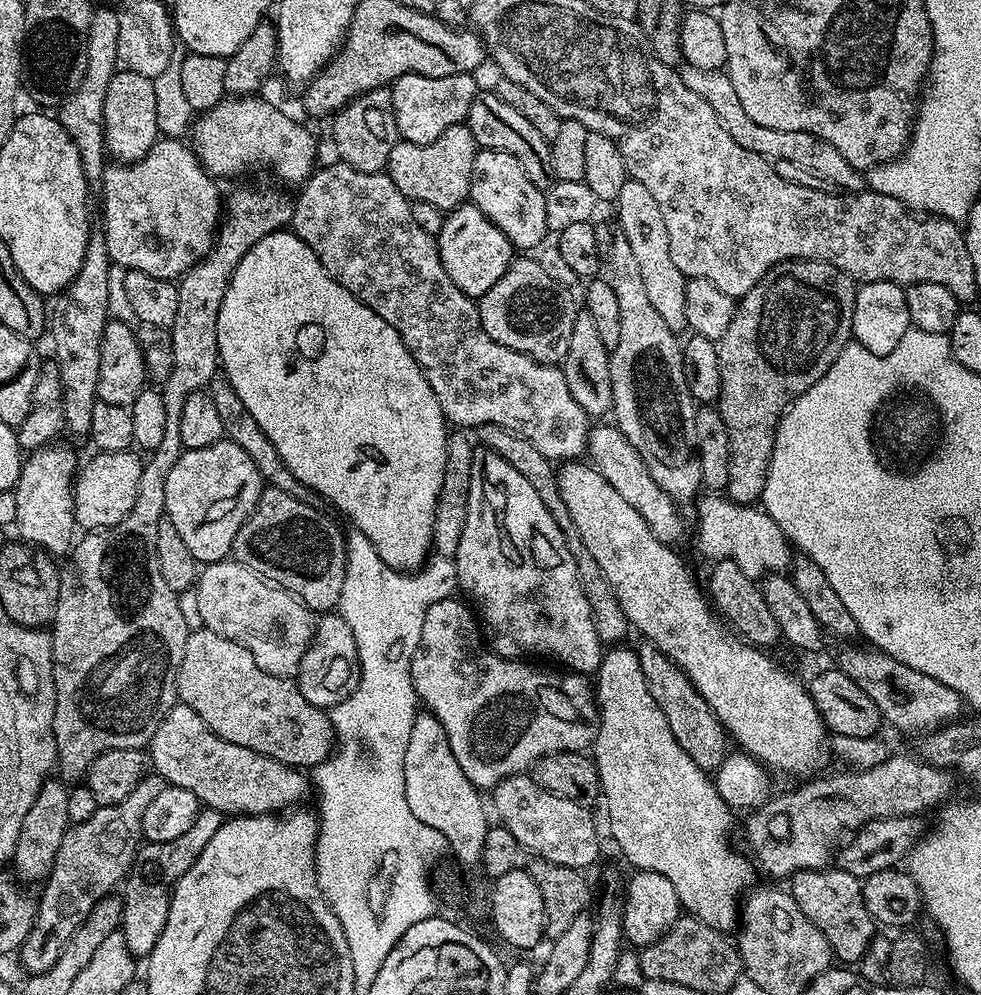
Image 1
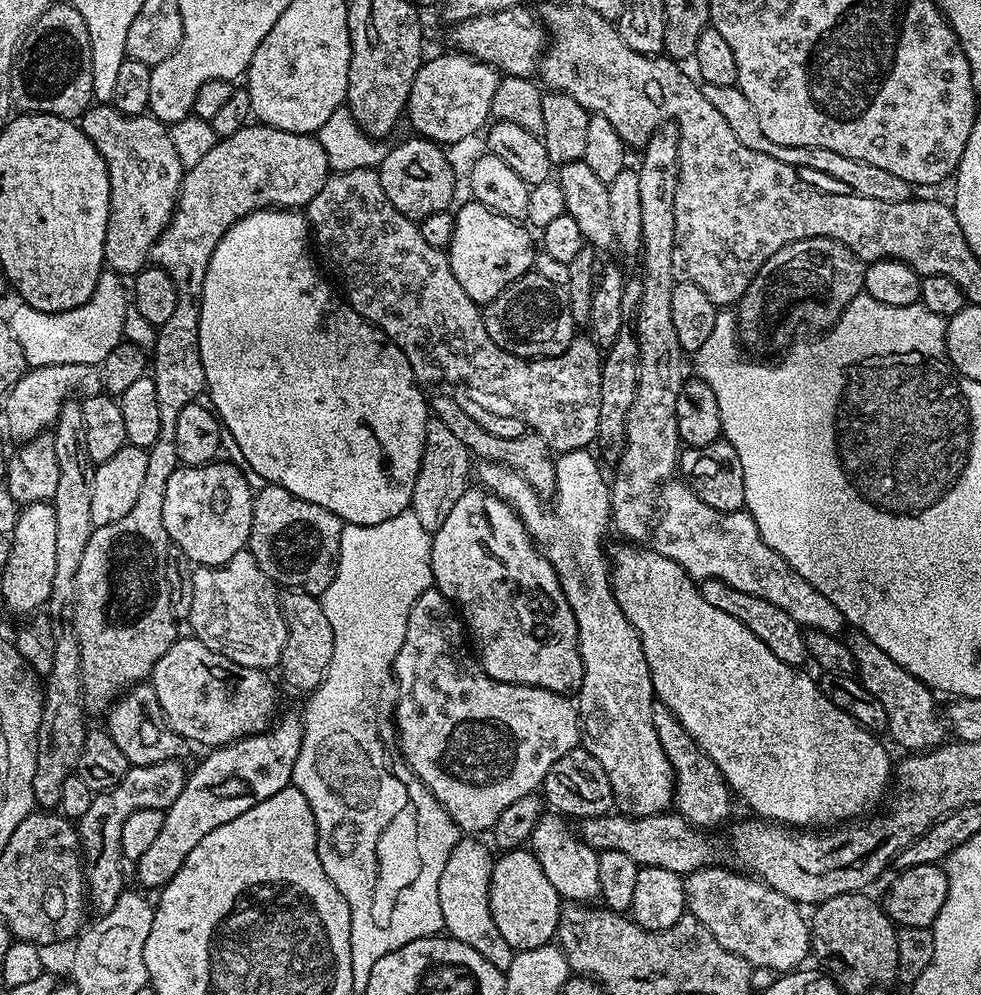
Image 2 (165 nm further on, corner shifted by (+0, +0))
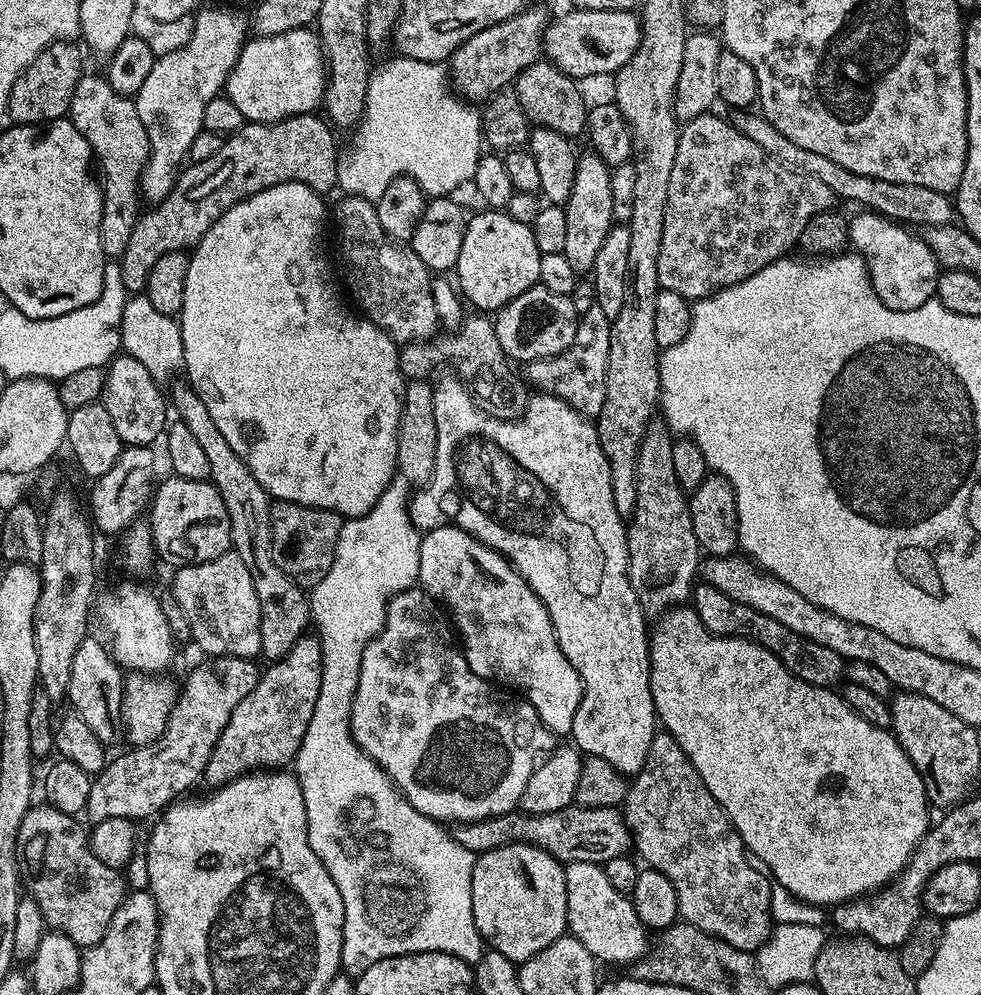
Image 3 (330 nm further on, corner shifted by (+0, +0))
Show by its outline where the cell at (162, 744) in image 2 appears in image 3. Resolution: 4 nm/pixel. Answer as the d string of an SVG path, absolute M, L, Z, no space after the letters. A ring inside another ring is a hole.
M85 636L78 654L74 656L74 670L70 672L67 697L72 700L74 711L86 721L86 726L90 726L90 730L94 730L100 740L111 742L116 731L122 728L125 673L116 663L105 641L95 640L94 636Z

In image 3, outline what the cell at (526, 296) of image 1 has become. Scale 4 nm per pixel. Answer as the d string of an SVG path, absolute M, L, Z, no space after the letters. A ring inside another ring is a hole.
M537 286L518 294L505 308L495 313L494 323L498 342L502 350L512 362L541 360L547 356L556 356L565 352L574 342L578 323L575 299L572 296L554 294L554 290L546 290Z

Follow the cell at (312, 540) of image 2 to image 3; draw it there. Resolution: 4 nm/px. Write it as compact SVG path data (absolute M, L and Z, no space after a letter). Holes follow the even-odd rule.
M277 500L272 505L272 553L274 562L295 584L311 590L330 570L344 520L337 512Z

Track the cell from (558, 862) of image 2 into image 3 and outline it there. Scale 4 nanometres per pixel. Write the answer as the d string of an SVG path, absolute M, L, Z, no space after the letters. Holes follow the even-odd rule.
M573 862L564 865L564 877L566 878L566 906L568 907L568 927L567 931L590 950L590 954L595 956L597 961L608 964L625 964L631 966L636 961L643 958L650 948L650 940L646 935L646 929L636 916L636 911L631 899L625 893L614 890L610 886L610 881L606 879L603 867L590 862Z

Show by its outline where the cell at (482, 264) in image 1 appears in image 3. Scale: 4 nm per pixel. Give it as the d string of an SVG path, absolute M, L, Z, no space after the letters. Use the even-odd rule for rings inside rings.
M504 210L483 211L477 216L468 216L466 234L462 238L462 251L458 253L458 262L454 269L454 280L463 299L476 307L473 309L492 314L505 308L514 298L518 298L518 294L537 287L540 278L540 251L534 242L531 224L514 222L514 218L510 218Z

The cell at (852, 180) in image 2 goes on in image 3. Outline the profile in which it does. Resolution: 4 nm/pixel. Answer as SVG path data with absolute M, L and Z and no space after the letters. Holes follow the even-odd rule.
M740 110L735 113L734 126L750 142L758 142L766 154L770 154L776 160L787 164L789 168L797 172L805 172L818 182L830 186L833 197L849 200L852 204L860 204L861 209L869 212L878 212L882 216L889 216L905 226L923 226L924 228L937 228L953 223L954 200L951 195L938 190L926 190L926 186L914 186L913 184L895 184L886 182L882 178L870 178L866 174L854 174L854 170L846 170L846 166L838 166L838 162L830 162L830 158L822 158L822 154L814 154L810 150L802 150L802 146L794 146L786 134L778 134L774 126L762 114L752 110Z

